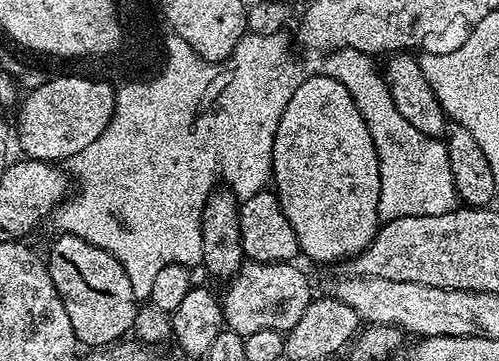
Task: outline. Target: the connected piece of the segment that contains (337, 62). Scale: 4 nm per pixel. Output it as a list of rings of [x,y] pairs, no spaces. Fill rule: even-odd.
[[[340,48],[324,60],[327,61],[322,71],[335,77],[341,86],[345,86],[345,90],[349,90],[353,102],[357,102],[357,110],[361,110],[361,118],[365,118],[365,126],[369,126],[369,134],[377,150],[381,178],[380,221],[452,212],[457,207],[457,197],[453,174],[449,170],[446,143],[442,139],[421,134],[417,126],[405,122],[405,118],[397,114],[397,106],[393,106],[393,98],[389,94],[389,86],[383,80],[383,73],[377,64],[375,68],[371,61],[374,59],[368,53]],[[395,180],[399,181],[395,184]]]

